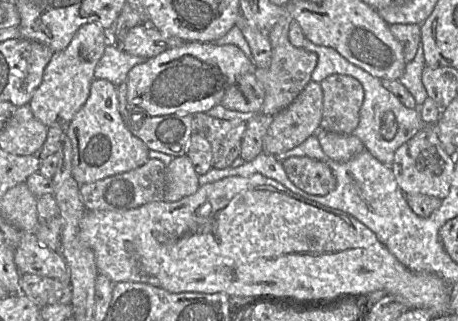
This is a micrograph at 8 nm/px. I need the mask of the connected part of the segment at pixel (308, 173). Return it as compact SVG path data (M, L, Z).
M289 157L282 161L288 178L301 190L311 195L326 195L336 186L330 167L309 157Z

